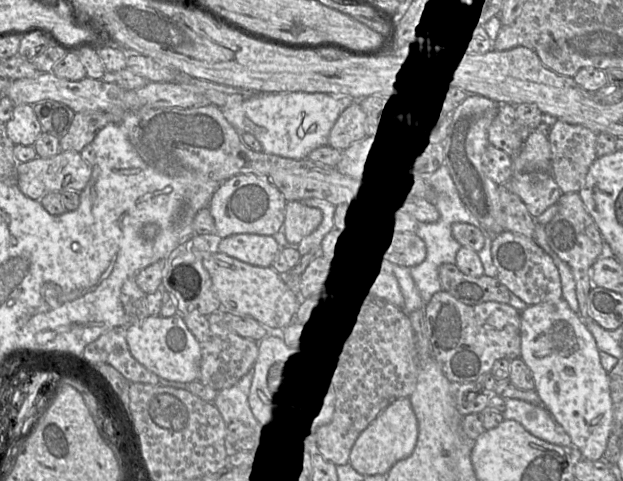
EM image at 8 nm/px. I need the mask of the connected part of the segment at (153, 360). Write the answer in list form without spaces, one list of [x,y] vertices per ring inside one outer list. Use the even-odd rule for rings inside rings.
[[[183,315],[147,316],[140,323],[125,327],[126,341],[132,356],[145,368],[166,380],[192,382],[199,380],[200,343],[186,326]]]

